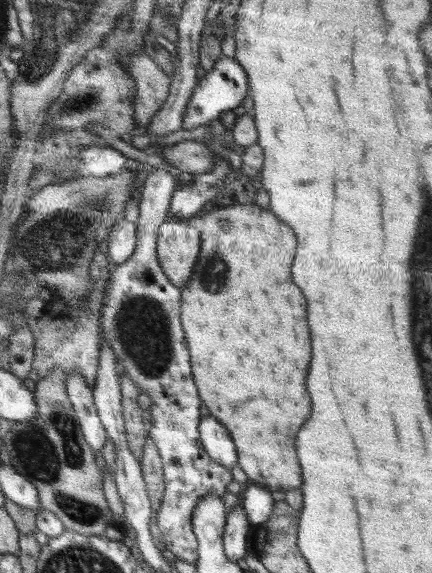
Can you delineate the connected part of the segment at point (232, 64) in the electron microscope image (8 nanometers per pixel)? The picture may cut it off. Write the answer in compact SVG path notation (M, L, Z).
M223 55L215 62L207 75L200 79L197 87L193 90L183 115L182 129L193 130L197 126L219 120L222 112L233 110L241 105L247 92L249 92L249 85L247 85L247 77L243 67L234 58Z

